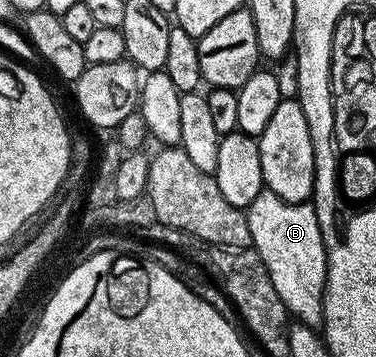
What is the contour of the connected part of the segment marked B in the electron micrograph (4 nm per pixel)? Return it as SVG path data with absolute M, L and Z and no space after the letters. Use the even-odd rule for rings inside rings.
M264 188L245 209L251 245L269 271L272 284L289 315L299 323L317 329L323 320L323 294L326 290L327 252L319 218L313 203L288 203Z

